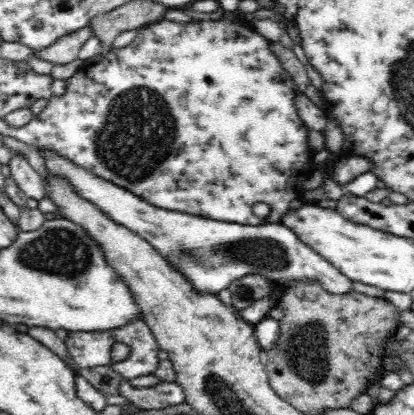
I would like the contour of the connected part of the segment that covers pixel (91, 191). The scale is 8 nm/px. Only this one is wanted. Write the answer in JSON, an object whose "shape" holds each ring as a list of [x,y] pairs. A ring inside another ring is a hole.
{"shape":[[[36,148],[37,150],[43,157],[45,169],[51,178],[65,180],[80,198],[91,202],[109,219],[143,238],[175,271],[179,271],[191,283],[197,293],[217,295],[232,282],[250,274],[266,276],[284,286],[301,281],[317,282],[327,293],[333,295],[354,291],[353,281],[341,274],[326,258],[303,244],[281,222],[259,226],[241,225],[157,208],[133,194],[131,190],[100,178],[91,173],[91,170],[81,168],[56,150]]]}

